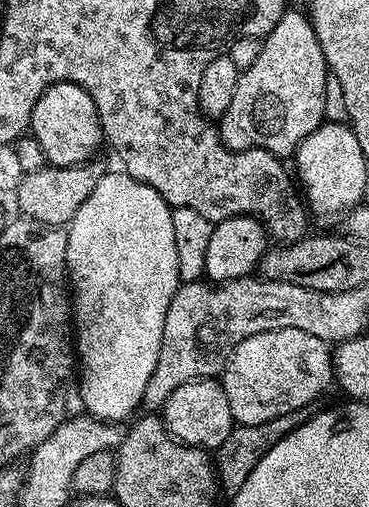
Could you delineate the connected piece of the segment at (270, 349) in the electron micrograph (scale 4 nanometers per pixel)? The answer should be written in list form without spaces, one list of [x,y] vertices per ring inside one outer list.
[[[274,329],[254,333],[246,337],[232,350],[224,365],[222,382],[226,401],[230,401],[230,413],[239,425],[262,425],[274,417],[282,417],[291,411],[305,410],[333,382],[332,373],[333,348],[323,343],[314,333],[302,333],[302,329]]]

